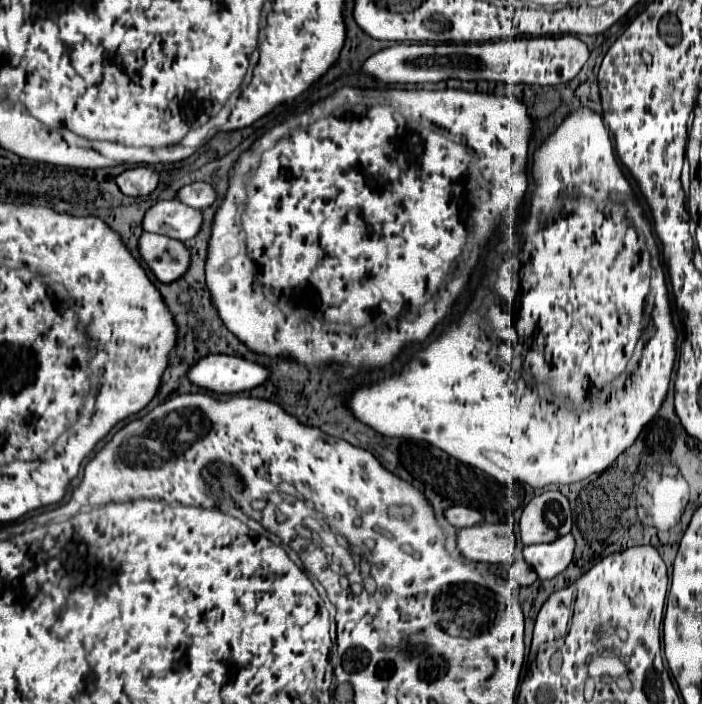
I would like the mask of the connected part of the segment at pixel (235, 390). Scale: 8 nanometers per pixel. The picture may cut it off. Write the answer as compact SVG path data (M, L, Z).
M206 355L186 373L188 381L204 391L218 395L238 395L264 383L268 377L264 365L232 355Z

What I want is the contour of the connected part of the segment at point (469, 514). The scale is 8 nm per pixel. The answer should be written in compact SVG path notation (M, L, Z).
M448 507L444 511L444 517L454 527L470 527L482 521L482 515L470 507Z

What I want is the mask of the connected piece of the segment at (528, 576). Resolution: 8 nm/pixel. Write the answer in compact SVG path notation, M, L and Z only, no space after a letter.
M518 559L518 561L514 561L510 565L510 573L512 573L512 577L514 577L514 581L518 585L532 585L538 579L538 575L534 573L534 569L528 563L524 563L522 559Z

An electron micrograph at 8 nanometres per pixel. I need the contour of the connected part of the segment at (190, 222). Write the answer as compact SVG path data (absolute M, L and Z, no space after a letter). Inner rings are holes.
M176 199L154 203L142 219L142 229L148 233L160 233L170 239L186 241L198 233L202 225L202 213Z

